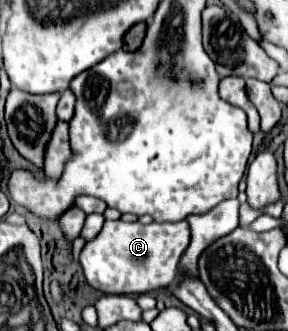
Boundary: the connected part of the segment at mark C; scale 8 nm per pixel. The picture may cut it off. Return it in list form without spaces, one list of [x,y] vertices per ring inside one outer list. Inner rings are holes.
[[[105,221],[101,233],[81,251],[81,265],[91,287],[103,293],[139,295],[161,287],[169,287],[177,277],[177,265],[189,245],[189,225],[179,223],[149,223],[141,225],[125,221]]]

